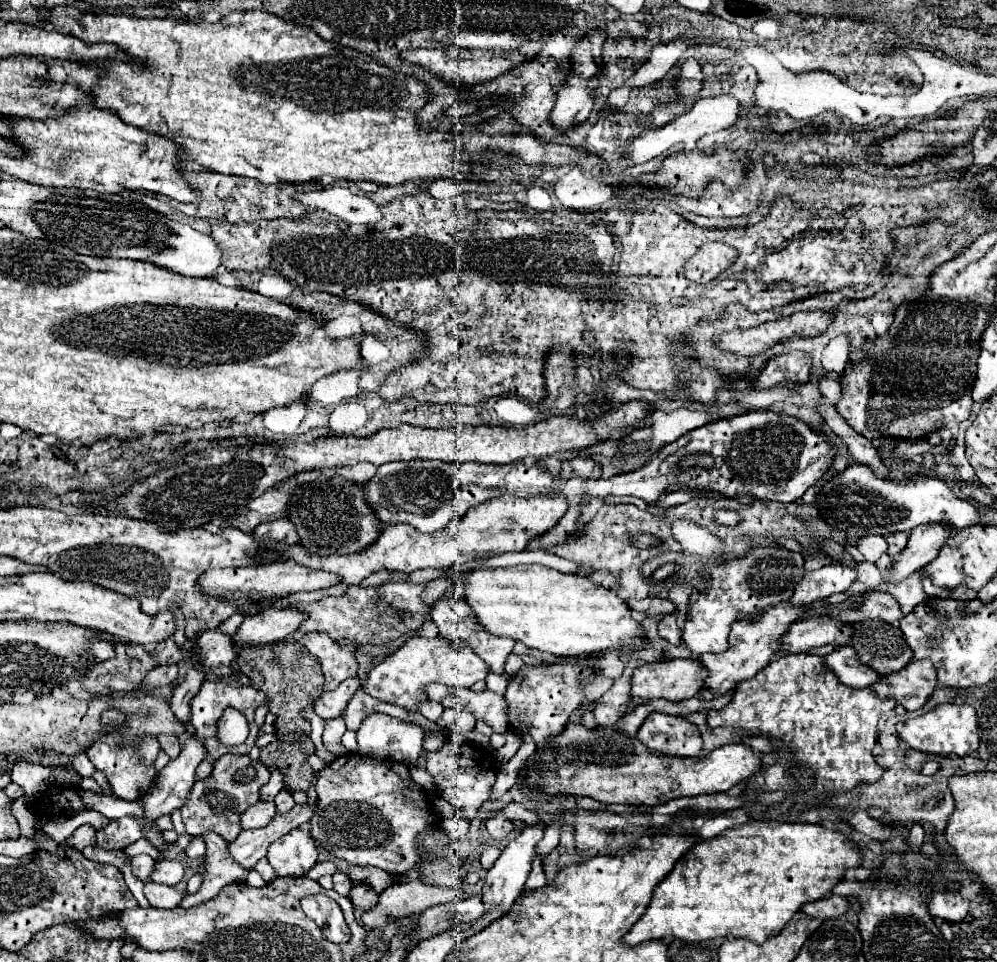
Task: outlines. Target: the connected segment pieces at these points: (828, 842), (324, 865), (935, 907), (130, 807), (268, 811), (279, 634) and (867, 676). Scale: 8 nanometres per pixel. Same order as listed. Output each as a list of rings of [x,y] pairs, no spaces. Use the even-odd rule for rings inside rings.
[[[809,823],[789,824],[789,829],[780,831],[760,831],[752,835],[746,827],[726,829],[722,835],[698,841],[684,857],[674,865],[674,869],[654,887],[652,901],[636,925],[622,937],[622,945],[640,945],[644,941],[660,939],[664,943],[672,939],[680,941],[704,941],[716,937],[740,937],[752,943],[764,943],[770,935],[778,933],[790,917],[800,911],[806,903],[830,895],[832,887],[844,877],[848,867],[858,867],[862,855],[858,847],[842,833],[824,829],[822,825]]]
[[[322,861],[322,863],[316,863],[308,873],[306,873],[306,877],[312,877],[312,879],[320,879],[320,877],[324,877],[324,875],[334,875],[338,869],[336,869],[336,865],[332,863],[332,861]]]
[[[940,891],[932,895],[928,911],[938,919],[960,923],[968,915],[968,901],[958,891]]]
[[[80,793],[82,801],[86,803],[86,807],[106,815],[108,819],[118,819],[124,817],[126,813],[138,813],[138,801],[114,801],[108,797],[108,801],[90,801],[92,795],[90,793]]]
[[[258,801],[256,805],[252,805],[250,809],[246,809],[242,813],[242,829],[248,831],[248,829],[260,829],[260,827],[266,827],[274,817],[274,803],[262,803]]]
[[[268,609],[258,615],[246,617],[238,631],[230,637],[240,647],[270,645],[290,637],[302,623],[304,613],[290,609]]]
[[[848,645],[838,647],[832,653],[824,655],[824,665],[828,671],[832,671],[840,679],[840,683],[850,685],[850,687],[864,689],[878,679],[878,673],[874,673],[870,667],[862,665],[858,661],[854,649],[850,649]]]

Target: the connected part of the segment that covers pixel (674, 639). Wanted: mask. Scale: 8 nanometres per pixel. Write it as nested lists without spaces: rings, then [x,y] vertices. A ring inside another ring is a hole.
[[[666,615],[660,623],[658,623],[658,635],[662,639],[666,639],[672,645],[680,645],[682,643],[682,633],[680,627],[676,623],[676,615]]]

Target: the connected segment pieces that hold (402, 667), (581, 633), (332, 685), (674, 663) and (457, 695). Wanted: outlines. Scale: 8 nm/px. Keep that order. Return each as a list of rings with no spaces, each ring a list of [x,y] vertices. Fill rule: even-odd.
[[[410,637],[398,651],[388,655],[380,665],[376,665],[370,673],[366,683],[360,691],[372,695],[378,701],[392,703],[404,707],[406,711],[418,713],[420,705],[428,701],[426,687],[430,683],[444,683],[452,687],[472,687],[476,681],[486,679],[488,669],[486,663],[468,647],[468,645],[454,645],[452,641],[444,641],[440,637],[424,639],[424,637]]]
[[[542,565],[472,569],[466,573],[444,569],[442,577],[456,583],[452,593],[460,593],[466,599],[484,631],[522,641],[554,657],[586,657],[616,643],[622,649],[646,645],[640,623],[630,617],[626,601],[616,591],[594,585],[586,577],[566,575]]]
[[[304,635],[306,649],[316,655],[324,665],[324,691],[334,691],[342,681],[356,677],[358,661],[354,657],[356,645],[350,645],[350,641],[334,643],[326,635]]]
[[[666,659],[646,663],[634,671],[632,695],[642,699],[664,697],[682,701],[700,691],[708,677],[708,669],[698,659]]]
[[[452,689],[452,695],[440,703],[444,707],[464,705],[476,719],[486,721],[486,725],[490,725],[496,733],[504,733],[508,729],[506,701],[502,695],[496,695],[492,691],[474,693],[470,689]]]

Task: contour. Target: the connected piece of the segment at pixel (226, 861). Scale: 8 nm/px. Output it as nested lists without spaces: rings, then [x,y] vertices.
[[[206,833],[202,835],[208,851],[206,851],[206,861],[208,861],[208,873],[202,883],[202,887],[196,893],[186,893],[180,907],[196,907],[202,905],[210,899],[214,899],[224,885],[230,881],[244,881],[246,879],[246,869],[242,869],[234,859],[228,855],[228,845],[222,837],[216,833]]]

